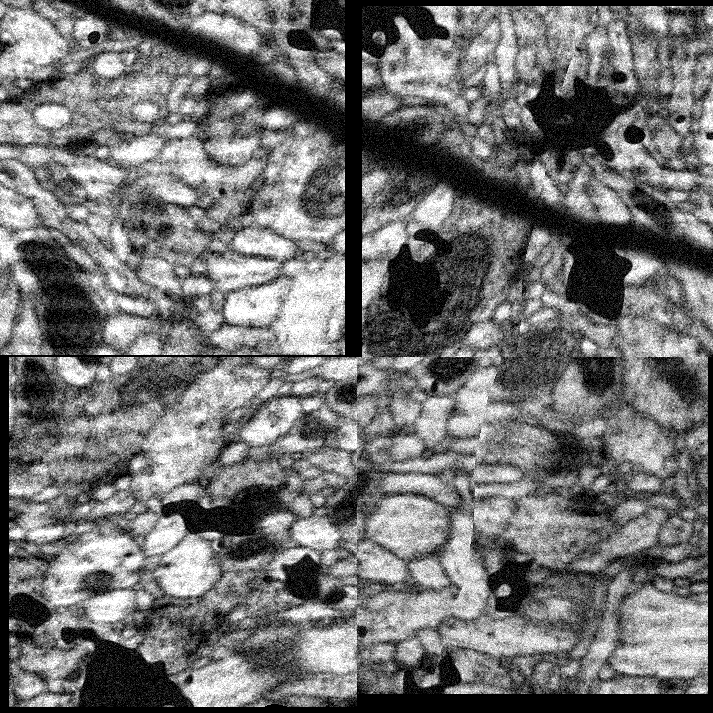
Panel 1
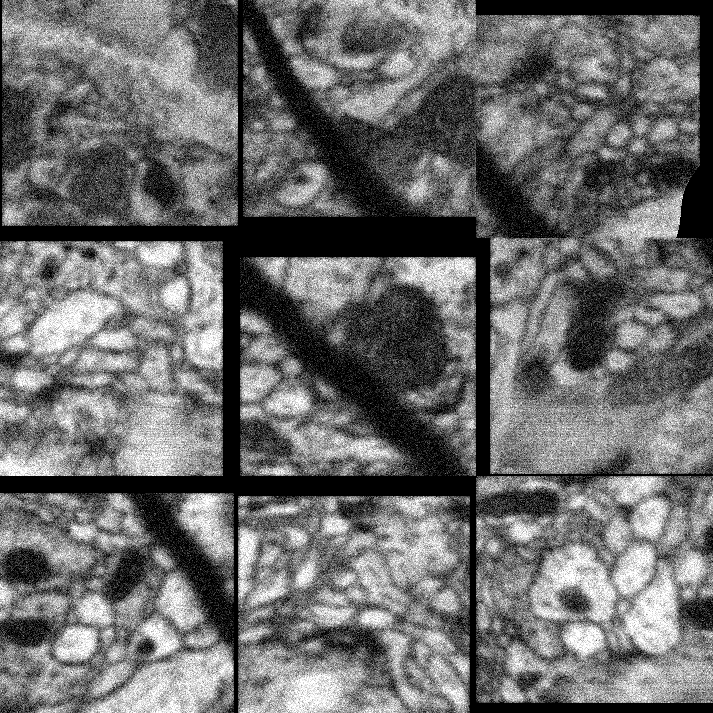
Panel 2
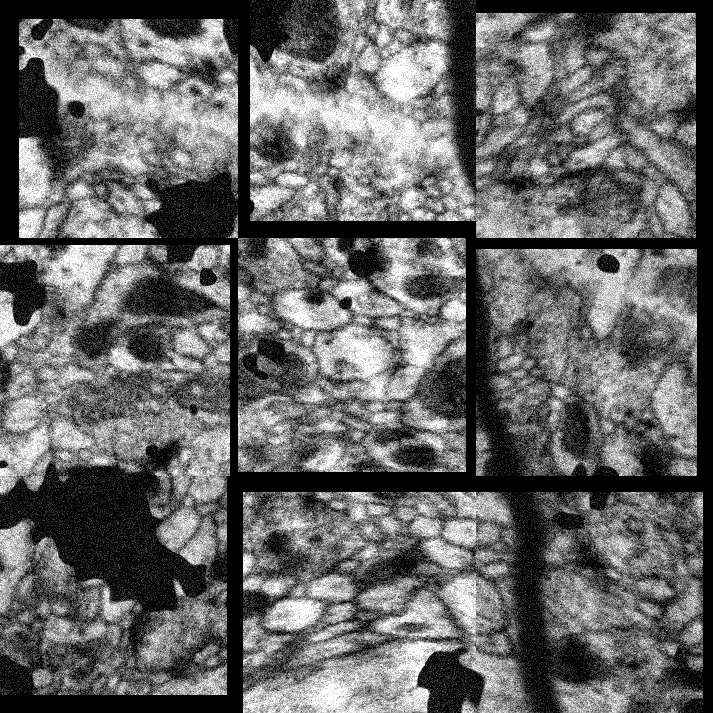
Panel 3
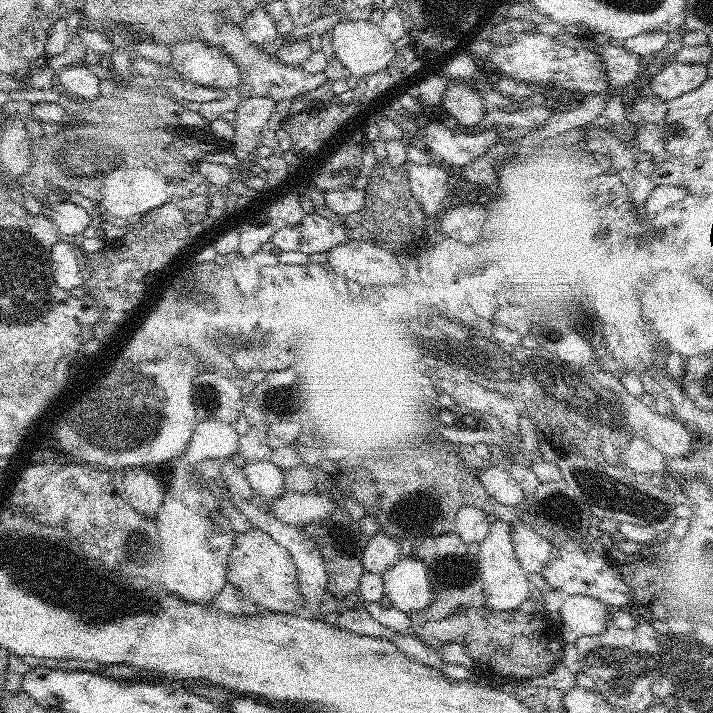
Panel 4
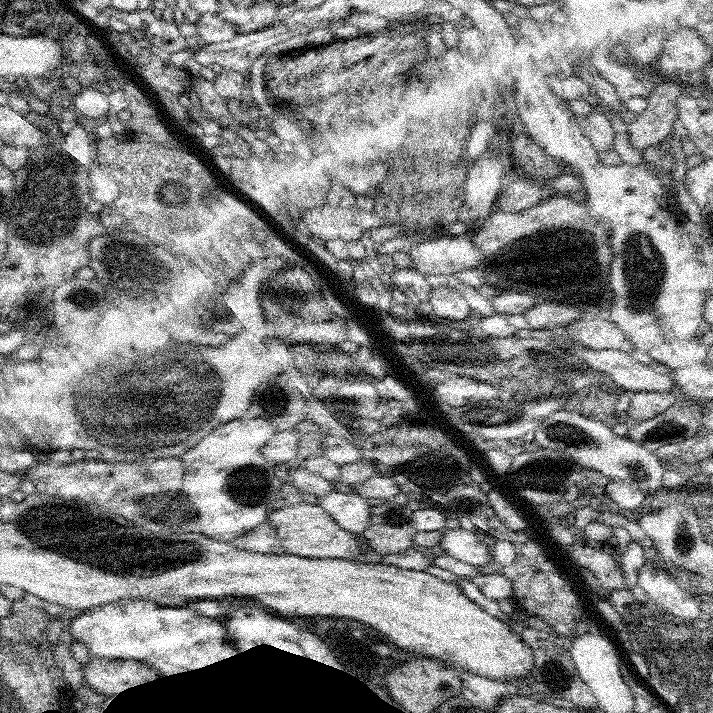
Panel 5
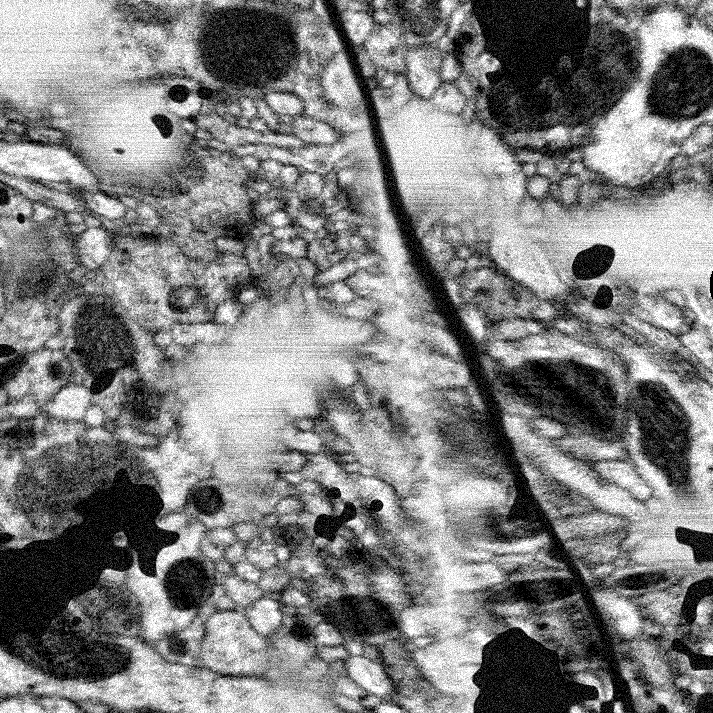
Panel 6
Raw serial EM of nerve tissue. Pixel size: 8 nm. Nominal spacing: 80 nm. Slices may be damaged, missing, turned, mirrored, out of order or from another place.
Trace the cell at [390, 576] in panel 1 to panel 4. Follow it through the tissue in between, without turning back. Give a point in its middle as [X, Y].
[316, 598]

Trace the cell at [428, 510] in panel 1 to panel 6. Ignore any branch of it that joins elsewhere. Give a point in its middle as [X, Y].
[229, 645]

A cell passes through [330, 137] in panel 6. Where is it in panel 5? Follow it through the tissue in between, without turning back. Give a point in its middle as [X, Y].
[213, 28]

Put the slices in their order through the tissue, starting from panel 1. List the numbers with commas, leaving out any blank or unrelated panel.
1, 2, 3, 4, 5, 6

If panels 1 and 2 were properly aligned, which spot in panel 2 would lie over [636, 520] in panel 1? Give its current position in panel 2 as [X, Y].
[579, 126]

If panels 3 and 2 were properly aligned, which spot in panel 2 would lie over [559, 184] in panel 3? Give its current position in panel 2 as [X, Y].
[309, 636]

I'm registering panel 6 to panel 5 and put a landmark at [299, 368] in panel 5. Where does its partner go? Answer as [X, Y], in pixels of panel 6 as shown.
[254, 496]

